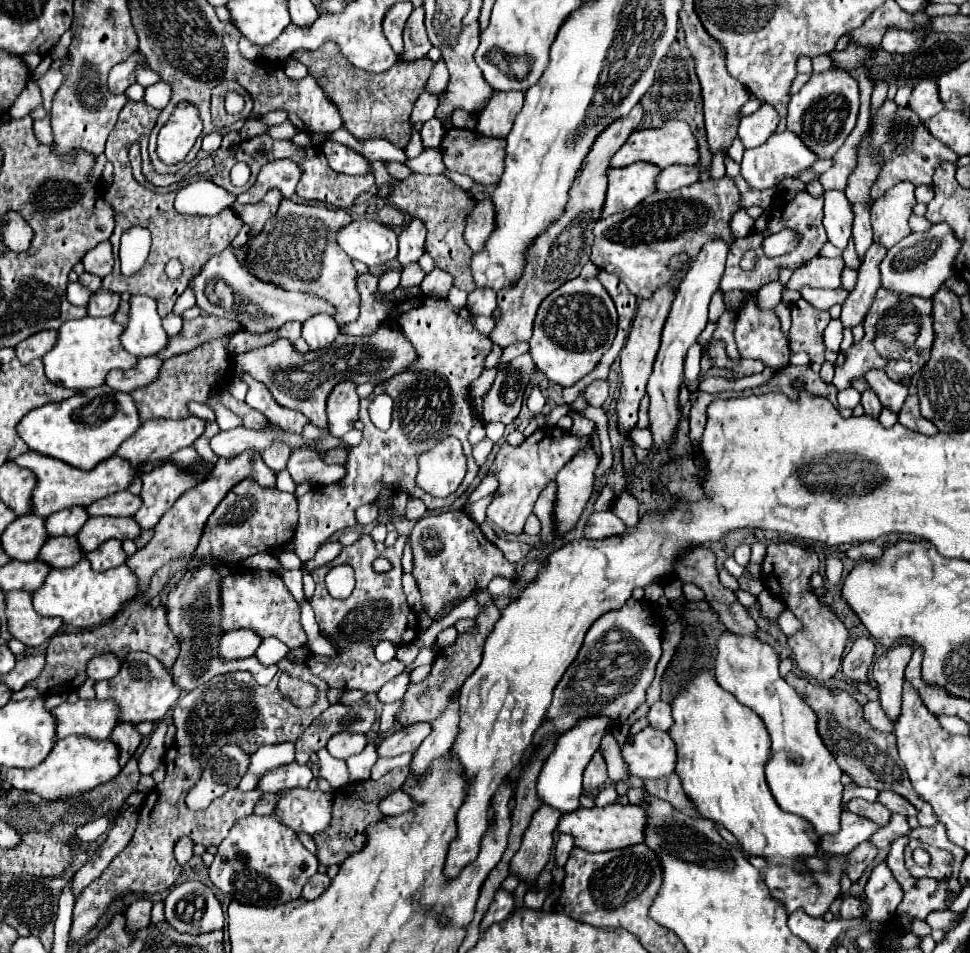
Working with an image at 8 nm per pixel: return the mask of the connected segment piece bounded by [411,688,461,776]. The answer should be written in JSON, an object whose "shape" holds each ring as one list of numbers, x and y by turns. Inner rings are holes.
{"shape":[[457,688,457,692,453,692,453,700,449,700,449,706,445,708,445,712,431,722,431,734,423,740,423,744,419,746,417,754,413,756,411,762,411,770,413,774,423,774,429,764,433,762,433,758,447,754,451,750,451,744,457,736,457,726,459,726,459,692,461,688]]}

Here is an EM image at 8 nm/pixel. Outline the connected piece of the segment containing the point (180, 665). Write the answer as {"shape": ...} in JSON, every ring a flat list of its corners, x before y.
{"shape":[[203,564,195,572,185,572,185,576,177,584,177,588,169,592,167,622,169,622,169,628,173,630,173,634,177,636,177,640,181,640,179,642,181,652,173,666,173,680,185,692,191,692,191,690,203,686,213,676,235,672,235,670,251,672,255,676,255,680,265,686,273,680,273,676,279,670,277,666,253,664,253,658,231,660,231,662,219,660,217,644,219,644,219,638,223,632,221,632,221,628,217,628,217,580,221,580,221,576,215,570,211,570,209,564]]}

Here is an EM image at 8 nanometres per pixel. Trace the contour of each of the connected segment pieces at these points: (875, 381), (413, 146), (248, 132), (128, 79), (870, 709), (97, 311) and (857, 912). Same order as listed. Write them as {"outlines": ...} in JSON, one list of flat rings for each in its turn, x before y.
{"outlines":[[[867,370,865,380,871,386,871,390,875,390,885,408,889,408,895,414,901,410,901,404,907,398,907,388,903,384,889,380,887,374,881,370]],[[413,130,411,142,407,144,407,148,405,148,405,154,407,154,407,156,419,156,423,150,425,150,425,148,423,148,423,142,421,142,421,134]],[[249,118,249,120,245,122,245,126,239,130,239,134,241,134,241,138,245,140,245,138,259,136,259,134,263,134,265,130,267,130,267,126,265,126,259,118]],[[141,52,131,54,123,64,113,66,113,70,109,72,109,90,111,92,125,92,131,84,135,84,135,68,137,66,147,66,145,56]],[[867,702,865,708,863,708,863,718,875,728,875,730,881,730,881,732,893,732,895,726,893,722,885,716,883,708,879,702]],[[99,290,99,292,95,292,93,300,91,300,89,306,87,306,89,316,111,316,111,314,117,310,119,302,121,302,119,294]],[[845,896,841,904,841,918,859,918,861,916,861,904,853,896]]]}

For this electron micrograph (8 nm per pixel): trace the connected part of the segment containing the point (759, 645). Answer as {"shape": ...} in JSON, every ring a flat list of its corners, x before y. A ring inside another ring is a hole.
{"shape":[[727,632,717,640,717,648,717,684,733,696,739,696,739,702,751,708,765,722,769,732,771,758,765,764,765,778,773,798,785,812,809,820,819,836,837,832,843,794,841,768,817,732,817,714,779,676,777,654,757,636,737,636]]}

